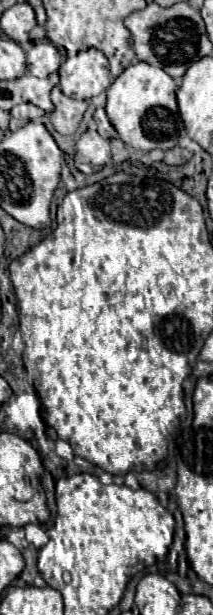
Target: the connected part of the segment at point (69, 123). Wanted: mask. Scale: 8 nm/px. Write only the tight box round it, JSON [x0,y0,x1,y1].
[49,86,87,136]

